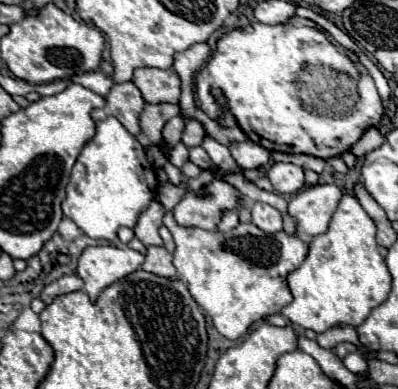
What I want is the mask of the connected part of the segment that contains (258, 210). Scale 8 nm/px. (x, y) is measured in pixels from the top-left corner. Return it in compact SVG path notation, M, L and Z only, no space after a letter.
M254 202L250 212L252 212L252 222L260 230L264 230L268 234L282 230L282 214L276 208L272 208L272 206L264 204L264 202Z

